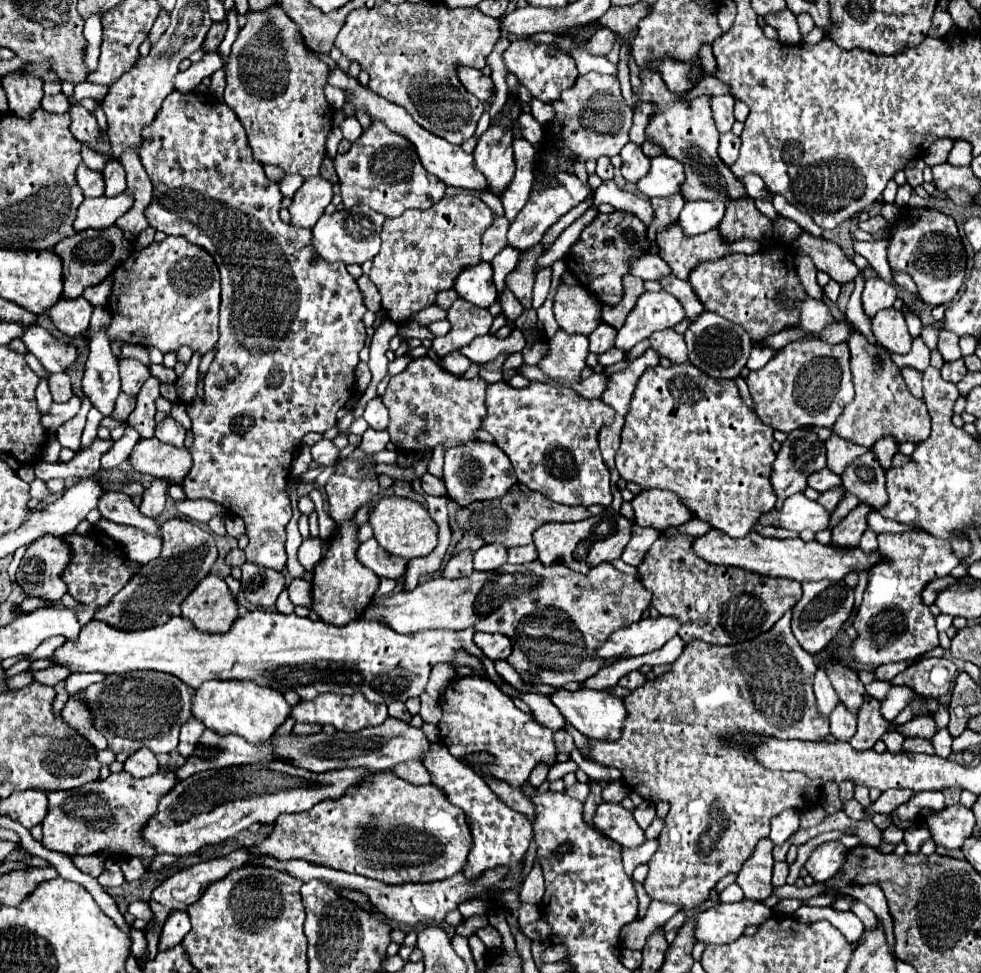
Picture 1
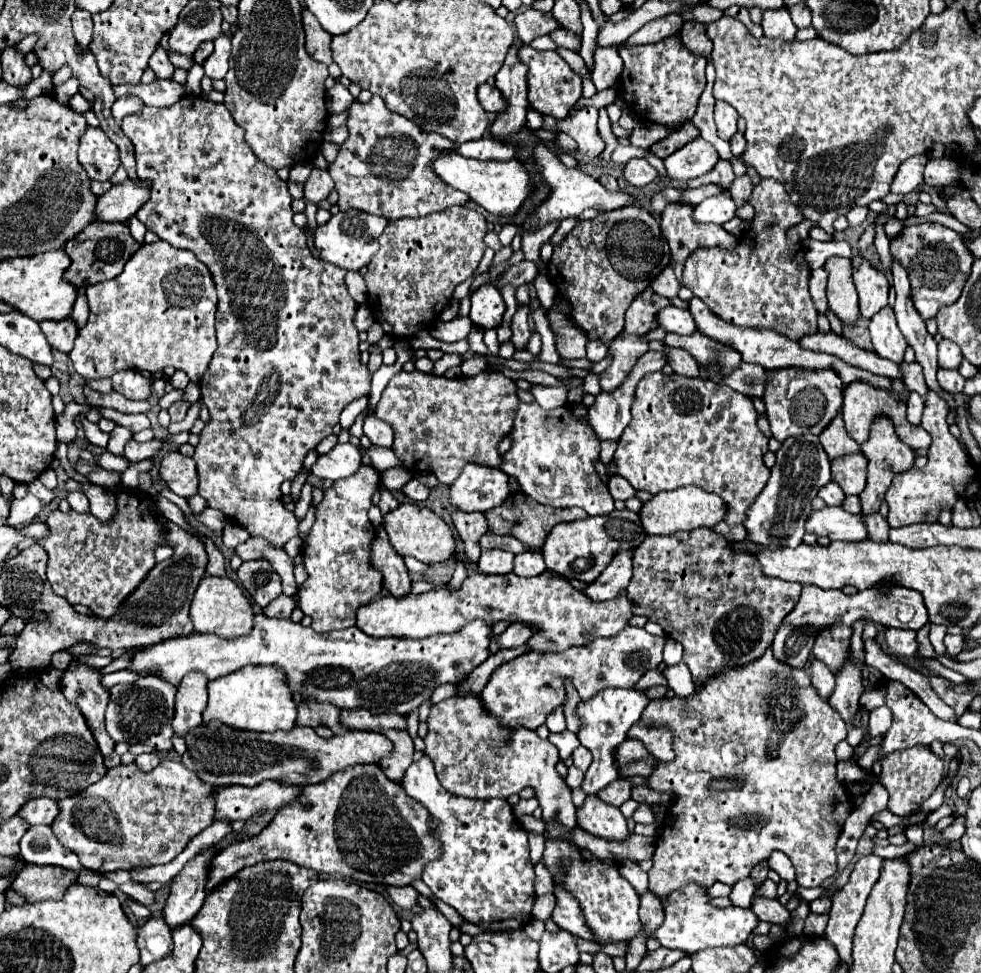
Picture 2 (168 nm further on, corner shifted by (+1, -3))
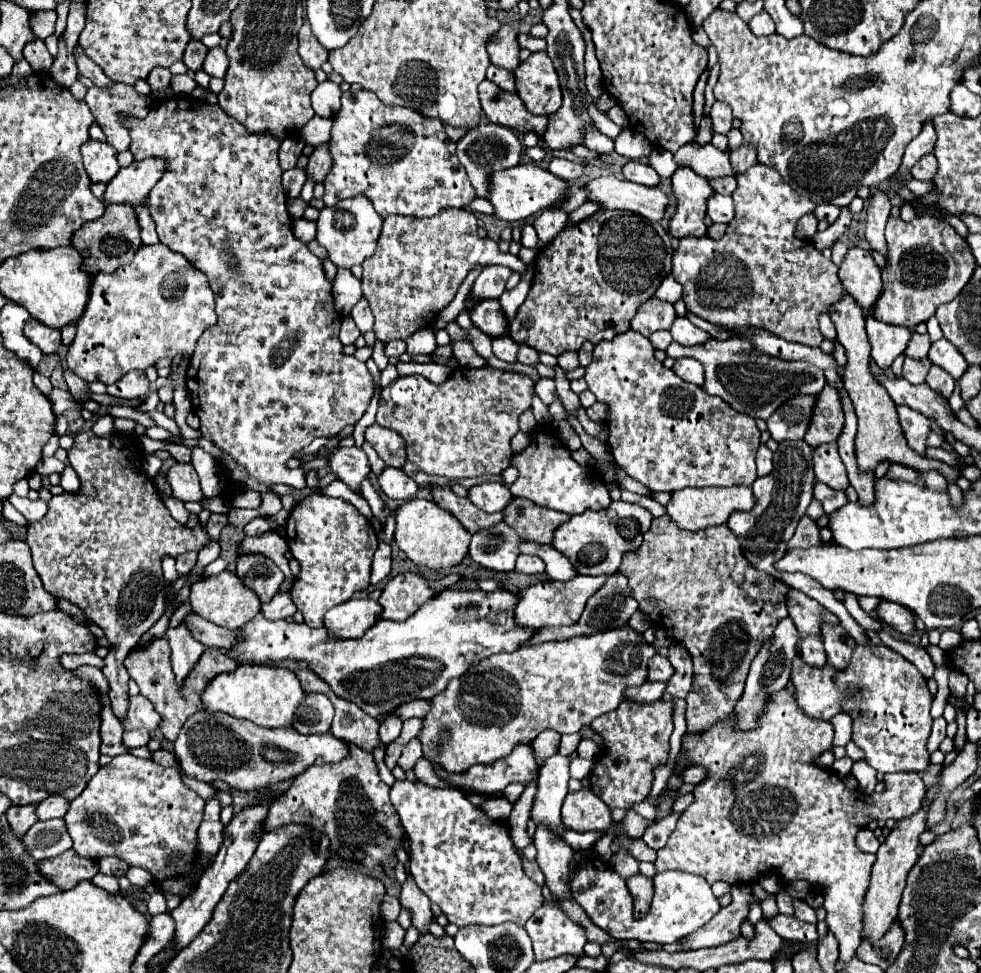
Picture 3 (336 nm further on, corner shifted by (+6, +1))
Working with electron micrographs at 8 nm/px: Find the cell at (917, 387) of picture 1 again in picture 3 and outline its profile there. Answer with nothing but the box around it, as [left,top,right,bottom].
[898,407,932,455]

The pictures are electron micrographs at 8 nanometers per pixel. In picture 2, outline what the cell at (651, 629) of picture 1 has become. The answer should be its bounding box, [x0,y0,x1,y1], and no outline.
[481,625,665,729]

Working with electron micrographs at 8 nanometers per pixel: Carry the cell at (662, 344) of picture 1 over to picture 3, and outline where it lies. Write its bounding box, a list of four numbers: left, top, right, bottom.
[674,357,704,385]

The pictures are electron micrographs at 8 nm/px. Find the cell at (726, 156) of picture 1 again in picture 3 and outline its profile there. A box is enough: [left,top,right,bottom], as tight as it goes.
[710,177,736,195]

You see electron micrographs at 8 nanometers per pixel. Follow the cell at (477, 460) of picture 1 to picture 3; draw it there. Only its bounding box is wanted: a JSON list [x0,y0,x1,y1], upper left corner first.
[468,483,512,513]

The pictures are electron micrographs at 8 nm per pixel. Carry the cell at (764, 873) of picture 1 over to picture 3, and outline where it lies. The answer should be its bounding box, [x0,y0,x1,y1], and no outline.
[768,915,818,943]

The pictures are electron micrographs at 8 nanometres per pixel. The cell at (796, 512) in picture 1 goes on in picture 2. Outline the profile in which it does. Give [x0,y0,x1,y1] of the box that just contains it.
[805,507,867,541]

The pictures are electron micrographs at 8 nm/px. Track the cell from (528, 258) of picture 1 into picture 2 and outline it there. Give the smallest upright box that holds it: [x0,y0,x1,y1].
[511,305,531,349]

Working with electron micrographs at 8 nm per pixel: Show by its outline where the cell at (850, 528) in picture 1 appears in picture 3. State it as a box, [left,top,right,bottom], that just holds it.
[830,293,960,483]

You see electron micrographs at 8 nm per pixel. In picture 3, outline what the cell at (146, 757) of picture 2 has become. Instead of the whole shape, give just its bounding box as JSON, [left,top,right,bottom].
[152,749,178,767]

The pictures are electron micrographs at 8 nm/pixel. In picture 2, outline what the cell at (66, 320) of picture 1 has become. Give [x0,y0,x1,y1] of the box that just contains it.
[41,317,77,353]

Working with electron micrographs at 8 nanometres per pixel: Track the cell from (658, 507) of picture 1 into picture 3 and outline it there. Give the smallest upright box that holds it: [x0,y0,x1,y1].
[666,487,756,531]

